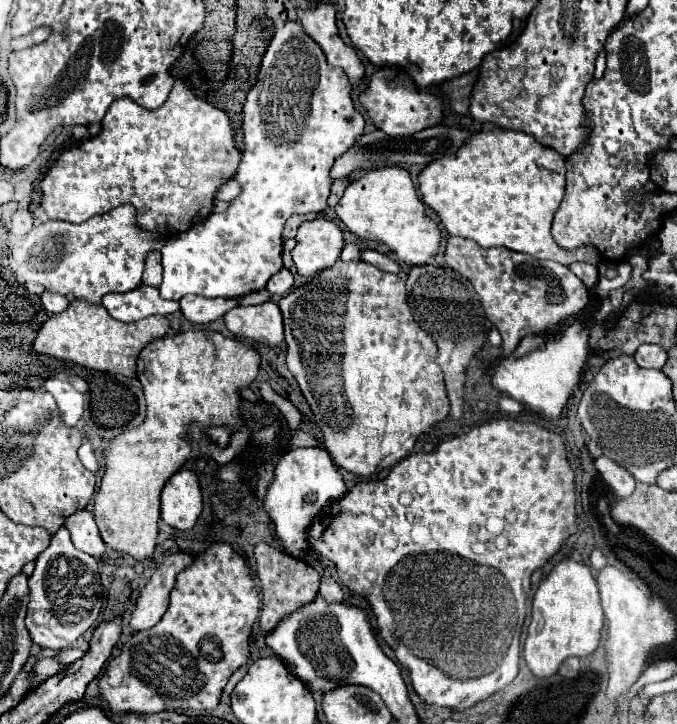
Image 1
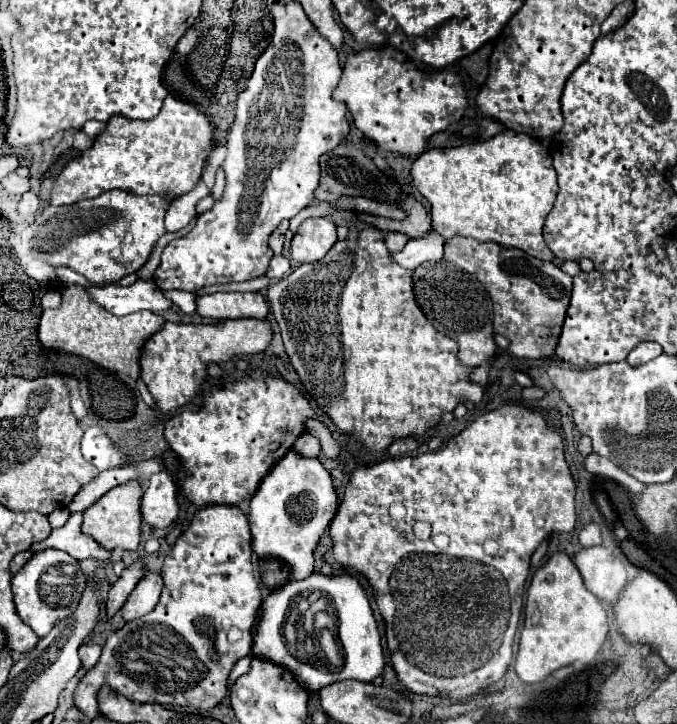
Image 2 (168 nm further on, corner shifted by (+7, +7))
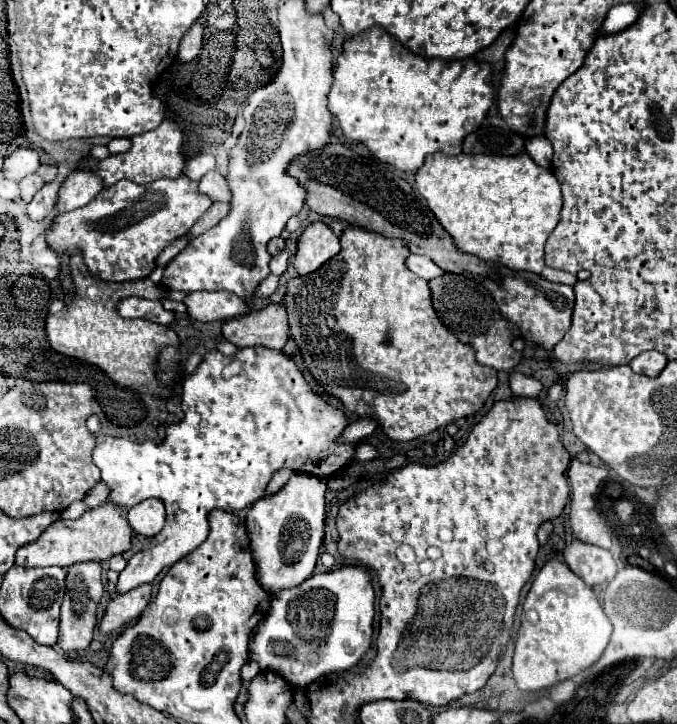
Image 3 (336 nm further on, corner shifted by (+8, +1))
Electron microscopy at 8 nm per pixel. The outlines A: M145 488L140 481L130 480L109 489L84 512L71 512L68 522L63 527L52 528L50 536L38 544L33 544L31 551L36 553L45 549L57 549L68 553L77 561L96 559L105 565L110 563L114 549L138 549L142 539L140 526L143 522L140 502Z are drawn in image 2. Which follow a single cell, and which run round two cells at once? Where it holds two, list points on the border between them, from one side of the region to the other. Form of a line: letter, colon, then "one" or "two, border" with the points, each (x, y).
A: two, border (83, 512), (80, 531), (91, 536), (102, 547), (111, 550)

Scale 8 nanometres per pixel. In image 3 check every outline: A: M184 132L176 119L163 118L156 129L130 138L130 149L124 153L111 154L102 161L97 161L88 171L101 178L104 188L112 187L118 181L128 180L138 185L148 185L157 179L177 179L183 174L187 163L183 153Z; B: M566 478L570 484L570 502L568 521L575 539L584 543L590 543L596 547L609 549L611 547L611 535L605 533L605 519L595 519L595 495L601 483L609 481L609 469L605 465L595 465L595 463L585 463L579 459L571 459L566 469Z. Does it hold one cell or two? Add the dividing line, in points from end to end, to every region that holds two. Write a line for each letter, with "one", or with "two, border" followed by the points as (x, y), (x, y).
A: one
B: one

